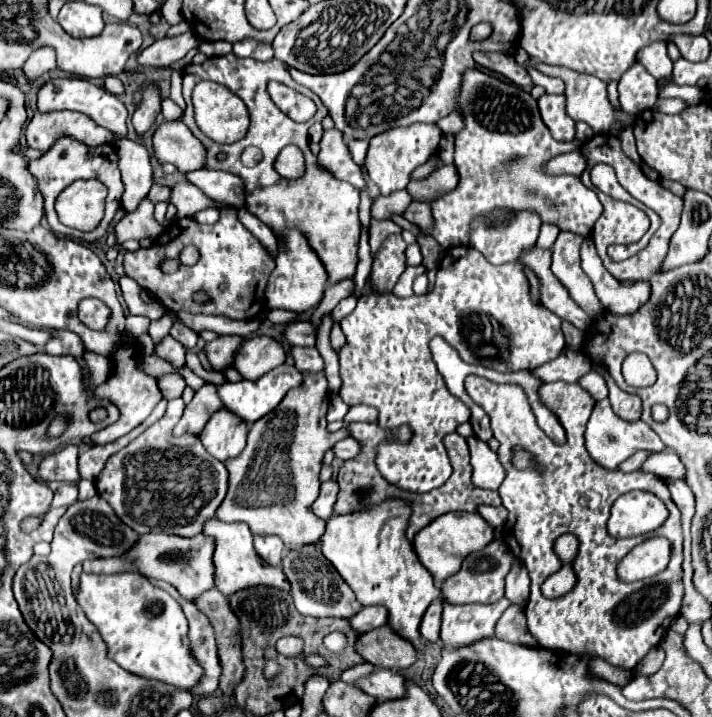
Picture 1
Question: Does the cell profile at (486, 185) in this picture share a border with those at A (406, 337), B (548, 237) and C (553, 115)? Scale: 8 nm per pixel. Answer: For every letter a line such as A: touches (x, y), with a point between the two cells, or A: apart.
A: touches (457, 246)
B: touches (552, 224)
C: touches (548, 127)

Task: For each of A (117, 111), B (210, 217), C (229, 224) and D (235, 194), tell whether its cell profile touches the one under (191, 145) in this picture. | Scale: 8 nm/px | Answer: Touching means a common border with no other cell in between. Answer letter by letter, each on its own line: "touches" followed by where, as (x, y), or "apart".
A: apart
B: apart
C: apart
D: touches (195, 170)

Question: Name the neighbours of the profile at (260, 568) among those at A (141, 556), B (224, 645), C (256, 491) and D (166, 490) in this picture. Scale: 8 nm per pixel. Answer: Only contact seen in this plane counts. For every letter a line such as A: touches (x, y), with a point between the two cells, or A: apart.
A: touches (213, 555)
B: touches (221, 591)
C: touches (236, 521)
D: touches (206, 523)

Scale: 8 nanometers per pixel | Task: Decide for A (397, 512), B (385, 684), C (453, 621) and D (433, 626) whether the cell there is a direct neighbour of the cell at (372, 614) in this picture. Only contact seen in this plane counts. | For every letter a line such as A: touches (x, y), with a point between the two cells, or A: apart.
A: touches (382, 606)
B: apart
C: apart
D: apart

